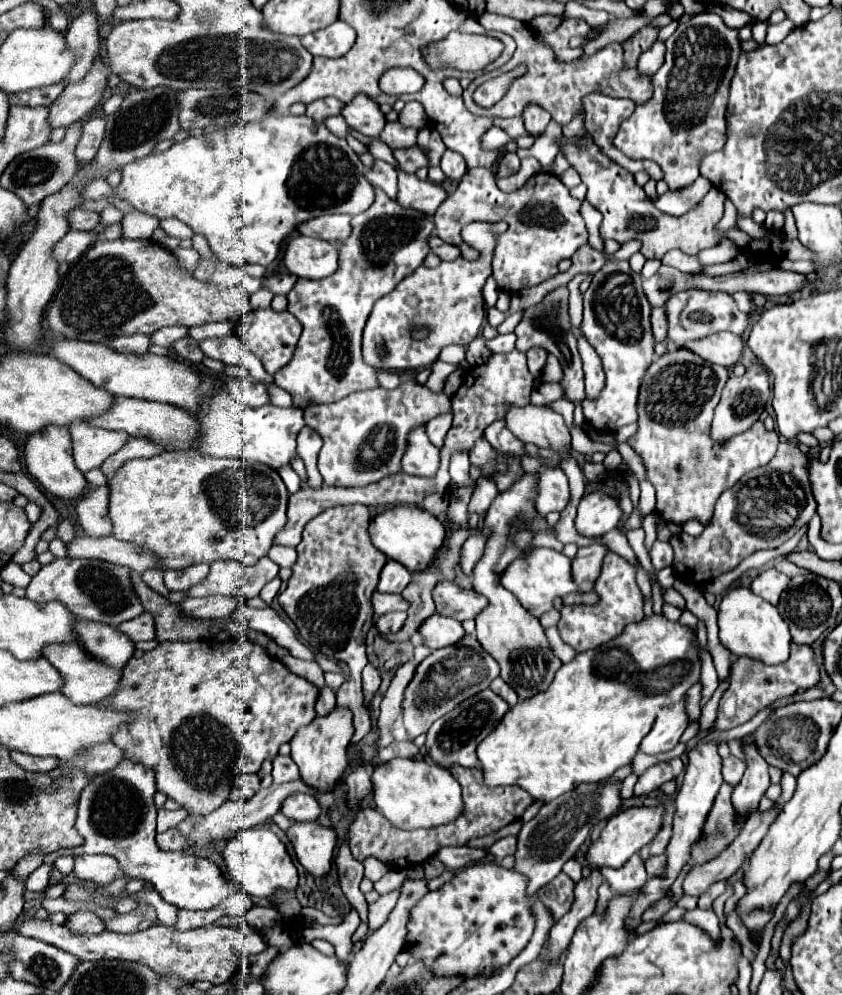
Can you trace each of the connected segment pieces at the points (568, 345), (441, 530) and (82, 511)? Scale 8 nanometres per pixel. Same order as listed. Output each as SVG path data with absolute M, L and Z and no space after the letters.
M561 286L561 288L553 290L551 294L547 294L545 300L539 302L537 306L527 308L523 320L515 328L515 336L517 336L517 350L519 350L519 340L541 340L539 346L543 346L545 350L549 350L551 354L555 354L559 358L561 368L563 368L563 378L559 380L559 384L563 386L563 398L577 406L587 396L585 396L585 388L583 388L583 370L581 370L581 358L577 352L577 338L569 332L567 298L569 298L569 290L565 286Z
M405 504L377 514L369 524L369 538L373 540L373 546L381 550L387 558L397 560L409 570L423 570L433 562L435 554L443 546L445 532L447 532L445 526L433 514L429 514L419 506L405 506Z
M97 486L85 492L77 500L77 514L79 524L83 526L85 534L89 536L109 536L111 524L109 524L109 490L107 486Z

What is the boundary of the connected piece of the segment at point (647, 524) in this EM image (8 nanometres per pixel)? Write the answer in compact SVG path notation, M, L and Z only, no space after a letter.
M649 514L649 516L643 520L643 530L645 530L645 534L647 534L647 538L645 538L647 550L649 550L651 544L655 542L655 524L657 524L657 520L653 520L653 514Z

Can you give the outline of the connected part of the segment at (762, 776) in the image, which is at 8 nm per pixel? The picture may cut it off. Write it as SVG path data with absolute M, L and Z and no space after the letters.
M751 736L741 738L741 742L743 742L745 756L747 756L747 770L745 770L741 782L735 786L733 796L731 796L733 806L737 810L737 822L745 822L745 818L757 810L759 800L763 798L765 790L769 788L767 762L759 756Z

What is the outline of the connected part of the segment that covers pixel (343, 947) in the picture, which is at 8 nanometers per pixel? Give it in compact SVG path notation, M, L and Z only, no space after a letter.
M351 908L351 912L345 914L343 924L339 924L339 926L313 926L313 924L309 924L297 932L297 940L305 942L305 940L323 938L335 946L337 958L341 958L343 962L349 962L351 946L353 946L351 938L360 923L359 912L355 908Z

